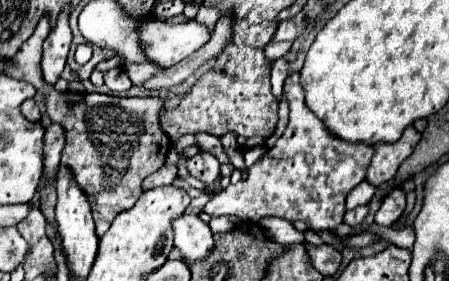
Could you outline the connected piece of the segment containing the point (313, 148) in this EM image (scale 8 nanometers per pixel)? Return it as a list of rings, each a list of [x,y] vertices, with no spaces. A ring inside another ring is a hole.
[[[292,72],[286,78],[284,92],[290,102],[288,128],[278,138],[276,146],[248,168],[246,180],[230,184],[214,194],[204,212],[210,216],[238,216],[250,222],[258,222],[264,216],[278,216],[290,222],[302,220],[310,224],[312,230],[336,228],[342,224],[342,216],[346,212],[346,194],[364,180],[374,148],[350,146],[350,142],[330,138],[330,134],[322,130],[322,122],[318,122],[318,118],[306,110],[298,72]]]

